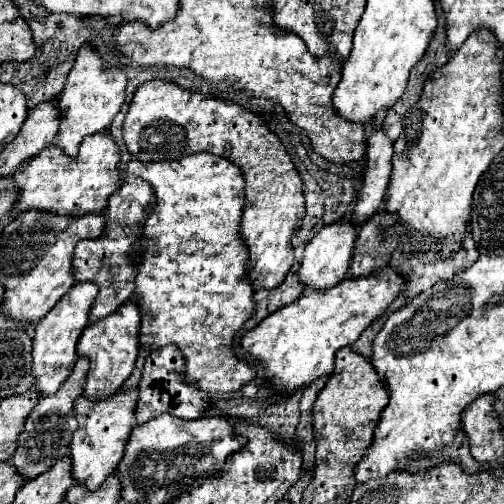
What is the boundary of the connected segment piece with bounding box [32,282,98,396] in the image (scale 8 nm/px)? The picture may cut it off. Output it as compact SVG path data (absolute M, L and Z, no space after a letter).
M78 282L62 300L36 324L34 334L34 350L32 350L32 372L36 376L36 388L42 396L54 394L56 388L70 376L78 356L76 356L76 344L82 334L82 330L88 324L88 314L98 296L98 284L94 282Z

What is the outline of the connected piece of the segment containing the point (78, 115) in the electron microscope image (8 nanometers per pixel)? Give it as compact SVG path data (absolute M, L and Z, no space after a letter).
M84 44L80 48L74 68L64 84L64 90L58 96L58 106L62 116L60 116L60 130L56 136L56 144L68 156L74 158L78 154L78 146L86 136L106 130L112 124L114 116L120 112L126 98L126 82L128 82L126 74L114 66L106 66L92 44Z

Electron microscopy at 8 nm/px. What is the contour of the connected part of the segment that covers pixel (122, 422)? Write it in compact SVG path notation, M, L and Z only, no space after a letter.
M118 390L116 394L102 400L88 400L80 396L76 400L74 412L78 420L78 428L72 434L70 452L72 452L72 474L78 484L86 484L90 490L98 488L106 476L110 476L118 462L124 456L124 448L132 428L136 426L134 410L138 402L136 390Z

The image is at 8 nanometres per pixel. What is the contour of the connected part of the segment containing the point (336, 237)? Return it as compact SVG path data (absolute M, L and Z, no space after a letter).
M338 220L332 222L328 226L324 226L304 248L304 258L302 258L302 266L298 270L298 276L302 280L302 284L308 290L326 290L332 288L334 284L342 282L346 278L346 272L350 268L352 262L352 252L354 252L354 242L358 238L358 230L356 224L352 220Z

